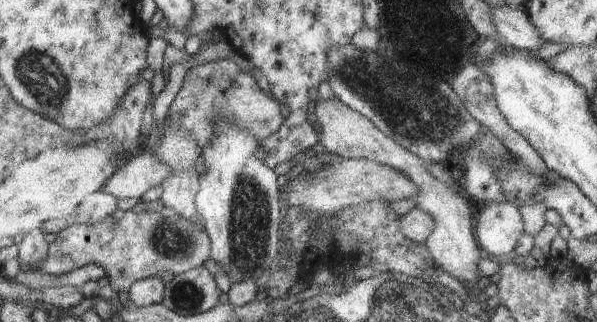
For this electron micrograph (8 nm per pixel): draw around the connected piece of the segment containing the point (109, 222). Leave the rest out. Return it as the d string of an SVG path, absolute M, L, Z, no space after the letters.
M173 208L163 212L117 210L100 224L75 224L57 235L43 272L65 275L79 267L95 263L107 271L113 289L128 291L140 281L150 277L163 277L167 271L175 275L203 267L213 258L212 239L205 224L196 224L182 218Z

